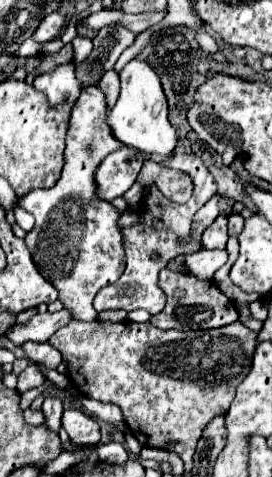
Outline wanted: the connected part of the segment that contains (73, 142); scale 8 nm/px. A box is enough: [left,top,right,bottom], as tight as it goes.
[16,86,124,322]

